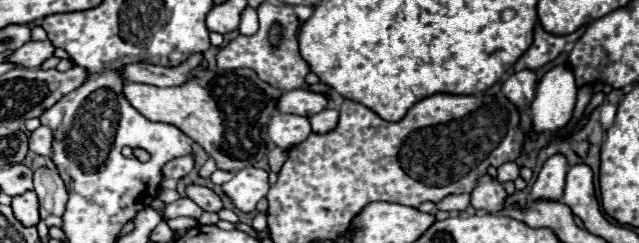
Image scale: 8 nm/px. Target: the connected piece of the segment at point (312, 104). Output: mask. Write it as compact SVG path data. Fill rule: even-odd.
M305 88L285 92L281 96L281 102L279 102L279 110L283 110L283 112L301 112L301 116L307 116L307 118L311 118L313 114L319 114L325 108L327 108L325 96L323 94L313 94Z

